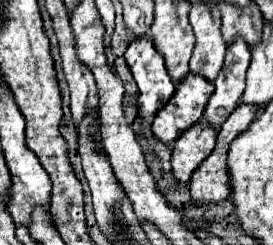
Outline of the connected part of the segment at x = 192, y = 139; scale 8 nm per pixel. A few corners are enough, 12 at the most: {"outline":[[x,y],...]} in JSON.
{"outline":[[205,120],[173,142],[173,174],[189,182],[217,140]]}

